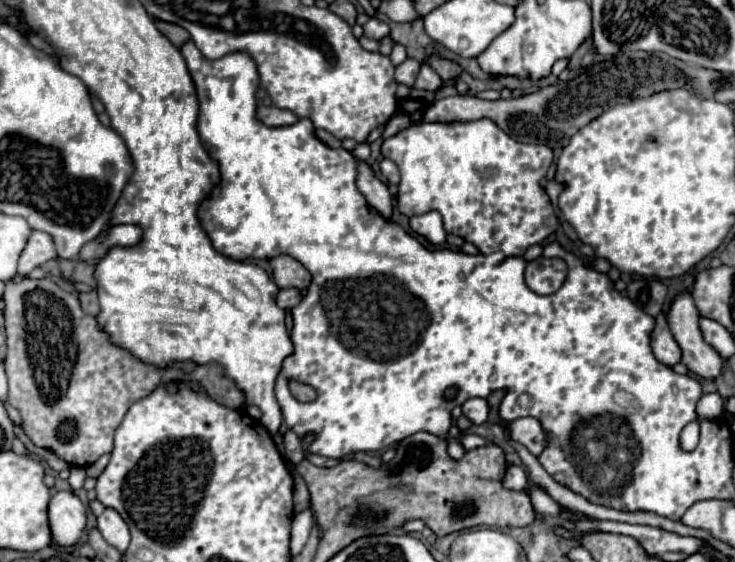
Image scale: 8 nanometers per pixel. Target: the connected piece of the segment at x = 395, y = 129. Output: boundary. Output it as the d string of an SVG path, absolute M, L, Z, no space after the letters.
M393 117L393 119L389 119L389 123L387 123L387 127L385 127L385 133L383 133L383 137L385 139L389 139L389 137L393 137L393 135L397 135L401 129L407 129L409 125L411 125L413 121L409 119L409 117Z

